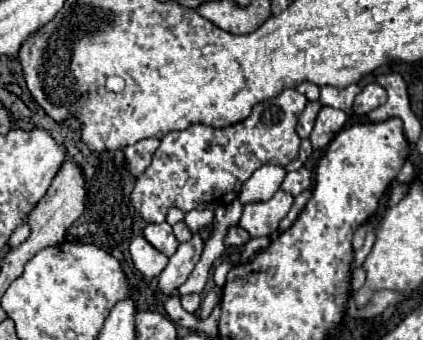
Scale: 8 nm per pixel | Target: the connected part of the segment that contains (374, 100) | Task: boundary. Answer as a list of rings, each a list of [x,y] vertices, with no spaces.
[[[371,82],[371,84],[367,84],[367,86],[363,88],[363,92],[355,98],[351,110],[353,110],[353,114],[357,114],[357,116],[365,116],[365,114],[369,114],[371,110],[383,106],[385,100],[387,100],[385,90],[383,90],[379,84]]]

